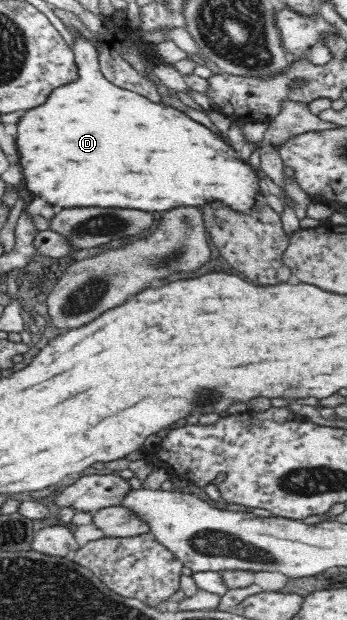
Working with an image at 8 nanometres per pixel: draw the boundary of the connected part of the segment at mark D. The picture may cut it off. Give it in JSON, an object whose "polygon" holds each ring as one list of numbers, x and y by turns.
{"polygon":[[71,33,73,36,73,52,77,69,79,70,79,80,60,86,58,89,52,90,51,98,47,98,47,102,41,108,26,111,23,118,20,118,17,128,19,128,19,136,17,136,17,146,21,152,21,168,25,174,25,182,27,188,33,196,39,196,43,200,47,200,53,206,101,206,101,208,135,208,135,210,145,210,145,212,167,212,171,208,179,208,179,206,207,206,209,202,223,202,225,206,233,208,233,210,251,215,256,204,257,196,263,194,261,180,264,174,255,169,251,163,241,160,237,155,238,148,234,148,226,143,226,141,209,127,199,123,185,113,166,106,162,102,156,103,151,99,145,98,143,95,125,90,123,87,115,86,104,78,100,72,99,51,98,48,87,41,83,37,83,33]]}

